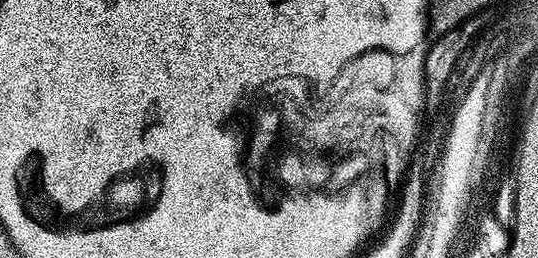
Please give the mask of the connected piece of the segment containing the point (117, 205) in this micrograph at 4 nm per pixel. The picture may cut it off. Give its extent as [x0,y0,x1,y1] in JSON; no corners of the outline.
[16,157,160,234]

